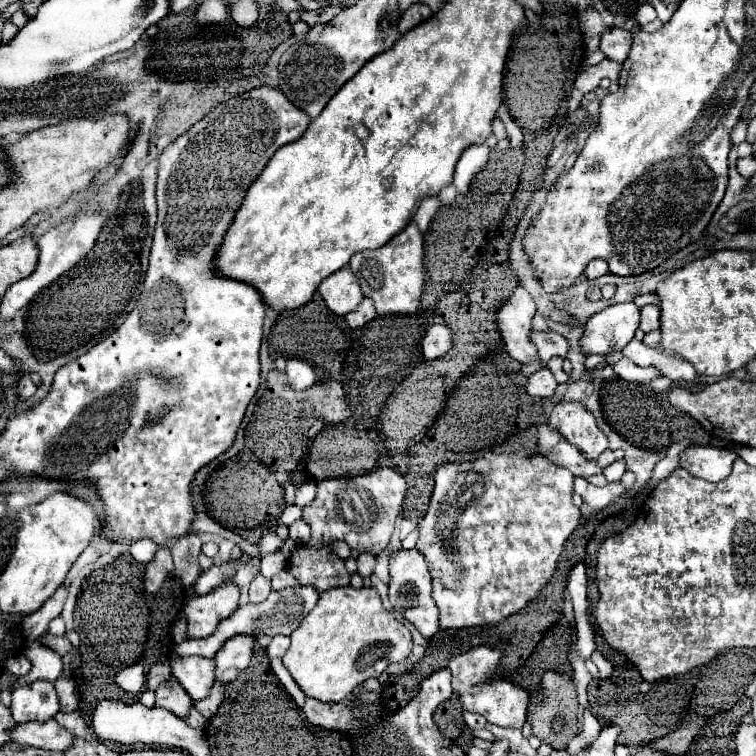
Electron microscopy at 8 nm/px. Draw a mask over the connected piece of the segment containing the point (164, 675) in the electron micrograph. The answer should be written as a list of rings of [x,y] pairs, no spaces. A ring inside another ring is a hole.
[[[161,662],[161,664],[155,664],[149,668],[147,672],[147,688],[149,690],[155,690],[163,680],[167,680],[171,676],[171,666],[167,662]]]

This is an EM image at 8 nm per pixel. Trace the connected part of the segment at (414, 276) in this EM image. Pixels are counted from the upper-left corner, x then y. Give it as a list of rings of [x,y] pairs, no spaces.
[[[411,222],[391,242],[377,250],[363,250],[351,258],[351,270],[359,280],[363,296],[371,298],[377,314],[415,314],[423,292],[423,234]]]

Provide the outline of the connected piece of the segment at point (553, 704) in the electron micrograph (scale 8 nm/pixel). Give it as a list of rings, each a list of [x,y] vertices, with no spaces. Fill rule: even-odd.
[[[547,670],[539,689],[545,692],[547,698],[543,702],[531,698],[534,707],[529,712],[532,733],[544,743],[551,744],[555,750],[563,750],[569,736],[575,734],[573,725],[577,723],[578,706],[575,684],[571,676]],[[557,716],[566,721],[567,730],[563,734],[553,734],[549,728],[549,722]]]

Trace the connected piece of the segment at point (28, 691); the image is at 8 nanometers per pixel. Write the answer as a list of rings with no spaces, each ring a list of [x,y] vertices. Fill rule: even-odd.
[[[37,680],[29,686],[15,688],[11,694],[11,716],[15,722],[45,722],[59,712],[59,698],[51,682]]]

